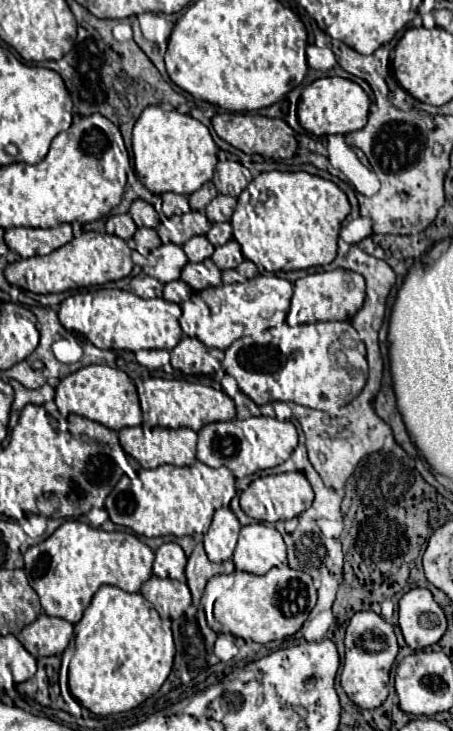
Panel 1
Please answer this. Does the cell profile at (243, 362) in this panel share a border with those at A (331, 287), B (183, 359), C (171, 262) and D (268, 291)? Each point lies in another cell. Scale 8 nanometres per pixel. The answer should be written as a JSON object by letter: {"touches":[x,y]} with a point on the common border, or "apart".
{"A":{"touches":[322,321]},"B":{"touches":[222,360]},"C":"apart","D":{"touches":[254,334]}}

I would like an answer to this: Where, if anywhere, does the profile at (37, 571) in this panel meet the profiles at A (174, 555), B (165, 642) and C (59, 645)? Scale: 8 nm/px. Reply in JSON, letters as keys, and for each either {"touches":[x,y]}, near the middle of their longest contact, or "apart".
{"A":{"touches":[153,562]},"B":{"touches":[95,593]},"C":{"touches":[58,616]}}

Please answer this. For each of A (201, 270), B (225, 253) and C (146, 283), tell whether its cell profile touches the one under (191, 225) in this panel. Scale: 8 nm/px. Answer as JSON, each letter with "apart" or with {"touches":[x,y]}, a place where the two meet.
{"A":"apart","B":"apart","C":"apart"}

